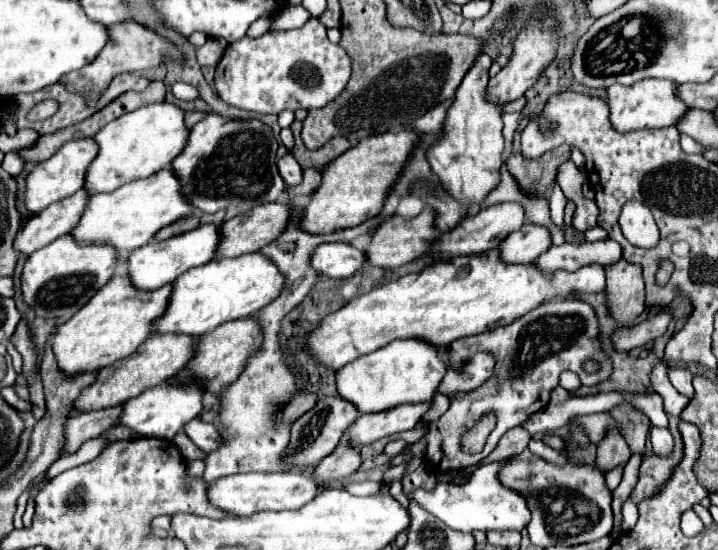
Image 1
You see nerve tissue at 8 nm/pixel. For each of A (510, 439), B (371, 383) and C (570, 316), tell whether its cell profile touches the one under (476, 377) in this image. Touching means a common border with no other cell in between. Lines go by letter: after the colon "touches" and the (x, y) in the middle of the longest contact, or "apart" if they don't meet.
A: apart
B: touches (446, 369)
C: touches (466, 364)

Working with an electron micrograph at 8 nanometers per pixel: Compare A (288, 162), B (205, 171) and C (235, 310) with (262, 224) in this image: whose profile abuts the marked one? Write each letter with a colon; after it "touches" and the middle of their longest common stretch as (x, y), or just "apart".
A: apart
B: touches (261, 204)
C: touches (236, 256)

